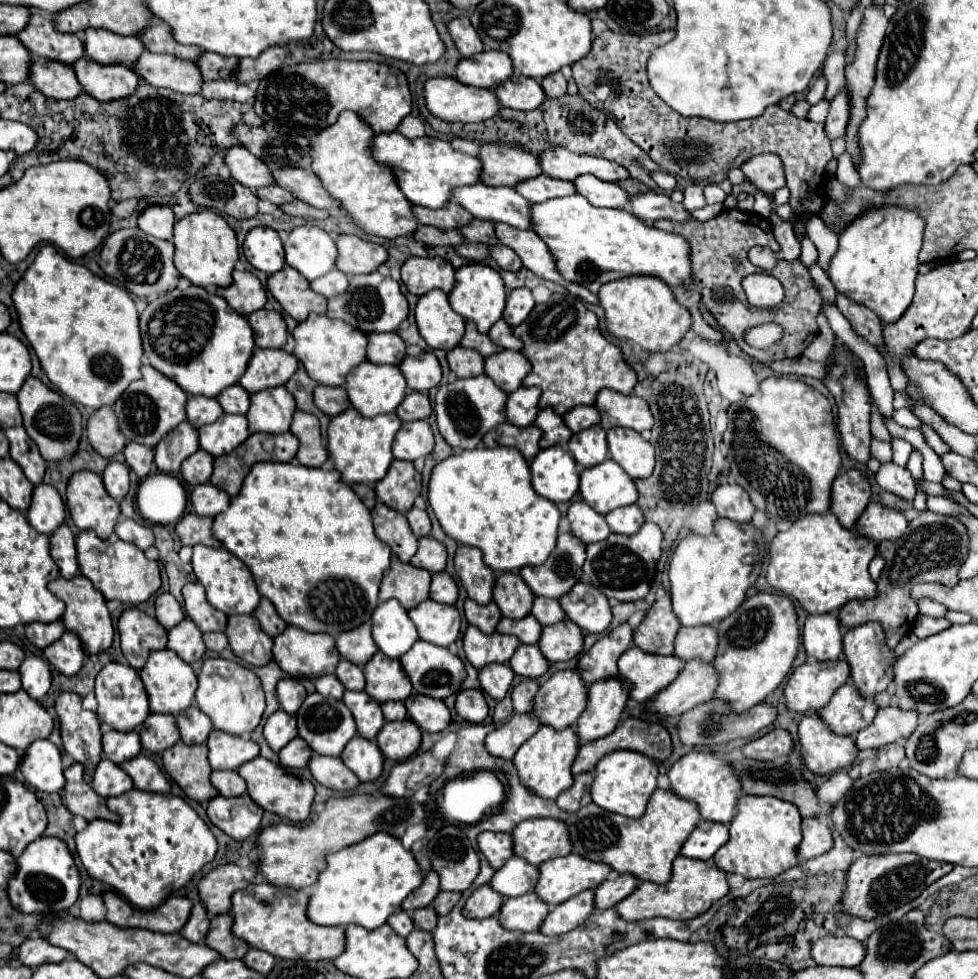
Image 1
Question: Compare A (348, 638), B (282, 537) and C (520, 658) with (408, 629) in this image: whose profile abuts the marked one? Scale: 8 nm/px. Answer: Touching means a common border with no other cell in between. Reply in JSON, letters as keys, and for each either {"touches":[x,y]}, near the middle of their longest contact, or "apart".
{"A":{"touches":[372,635]},"B":{"touches":[373,610]},"C":"apart"}

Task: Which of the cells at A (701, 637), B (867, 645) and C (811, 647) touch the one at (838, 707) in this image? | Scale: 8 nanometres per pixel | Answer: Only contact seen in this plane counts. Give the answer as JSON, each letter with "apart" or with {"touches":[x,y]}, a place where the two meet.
{"A":"apart","B":{"touches":[857,692]},"C":"apart"}

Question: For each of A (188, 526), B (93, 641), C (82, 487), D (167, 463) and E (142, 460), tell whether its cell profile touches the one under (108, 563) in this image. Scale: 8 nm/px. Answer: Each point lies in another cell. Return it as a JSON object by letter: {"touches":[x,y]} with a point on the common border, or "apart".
{"A":"apart","B":{"touches":[93,586]},"C":{"touches":[95,533]},"D":"apart","E":"apart"}

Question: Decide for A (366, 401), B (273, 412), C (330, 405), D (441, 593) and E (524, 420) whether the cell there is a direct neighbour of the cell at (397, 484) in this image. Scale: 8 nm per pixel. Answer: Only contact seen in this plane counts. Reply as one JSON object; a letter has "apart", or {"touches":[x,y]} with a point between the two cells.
{"A":"apart","B":"apart","C":"apart","D":"apart","E":"apart"}

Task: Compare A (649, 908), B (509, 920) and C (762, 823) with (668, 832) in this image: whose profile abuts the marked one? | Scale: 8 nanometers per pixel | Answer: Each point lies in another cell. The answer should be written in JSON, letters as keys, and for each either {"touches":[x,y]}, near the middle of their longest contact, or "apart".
{"A":{"touches":[666,881]},"B":"apart","C":"apart"}

